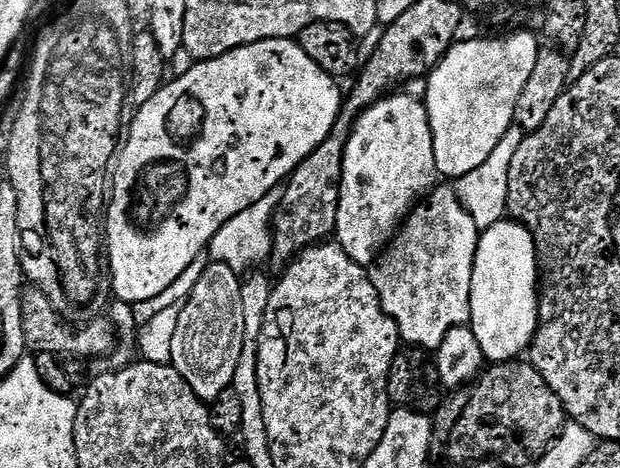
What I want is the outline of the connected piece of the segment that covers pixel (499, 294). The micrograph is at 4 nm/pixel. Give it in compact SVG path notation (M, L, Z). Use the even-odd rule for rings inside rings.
M502 219L480 230L471 275L469 325L486 362L520 358L532 345L537 333L538 296L537 248L529 228L519 221Z

